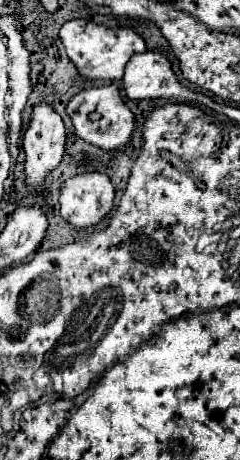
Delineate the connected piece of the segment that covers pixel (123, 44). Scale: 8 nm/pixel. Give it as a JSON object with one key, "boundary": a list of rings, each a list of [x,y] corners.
{"boundary":[[[70,20],[60,28],[60,38],[64,42],[68,58],[76,64],[78,72],[90,80],[102,78],[102,80],[112,80],[118,82],[124,76],[124,66],[130,60],[132,54],[144,52],[146,44],[144,40],[128,26],[100,26],[88,20]]]}

